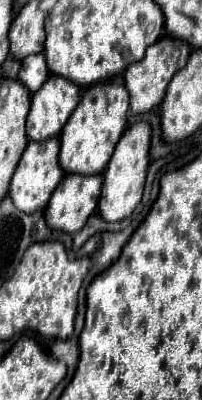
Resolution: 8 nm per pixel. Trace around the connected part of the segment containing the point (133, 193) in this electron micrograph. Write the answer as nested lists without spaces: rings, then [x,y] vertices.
[[[137,122],[131,128],[127,128],[107,164],[107,170],[103,174],[103,188],[99,198],[99,214],[107,222],[117,222],[127,218],[143,196],[145,186],[145,172],[149,166],[149,148],[151,148],[151,126],[147,122]]]

